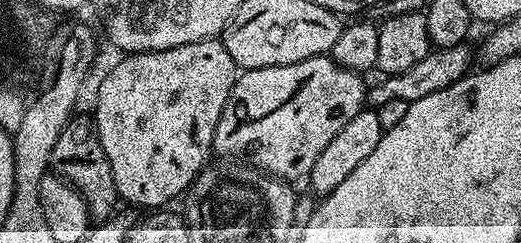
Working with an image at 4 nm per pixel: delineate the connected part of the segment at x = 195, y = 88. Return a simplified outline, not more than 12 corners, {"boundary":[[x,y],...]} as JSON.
{"boundary":[[219,38],[122,59],[95,132],[119,200],[159,210],[213,152]]}

